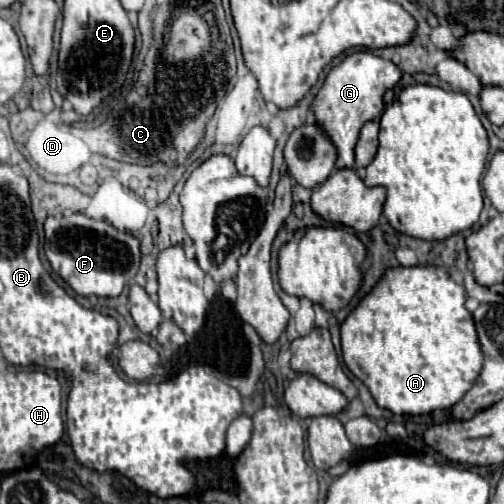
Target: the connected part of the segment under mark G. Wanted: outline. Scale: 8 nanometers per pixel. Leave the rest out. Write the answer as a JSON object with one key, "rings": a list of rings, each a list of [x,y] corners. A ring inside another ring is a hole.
{"rings":[[[357,51],[347,55],[339,65],[335,65],[327,77],[319,93],[309,105],[309,113],[315,123],[323,123],[327,127],[327,135],[335,143],[339,151],[339,159],[335,167],[353,167],[355,165],[355,143],[359,139],[359,131],[365,121],[373,121],[383,113],[383,93],[389,87],[395,87],[401,79],[401,69],[391,61],[383,61],[381,57],[369,51]]]}

